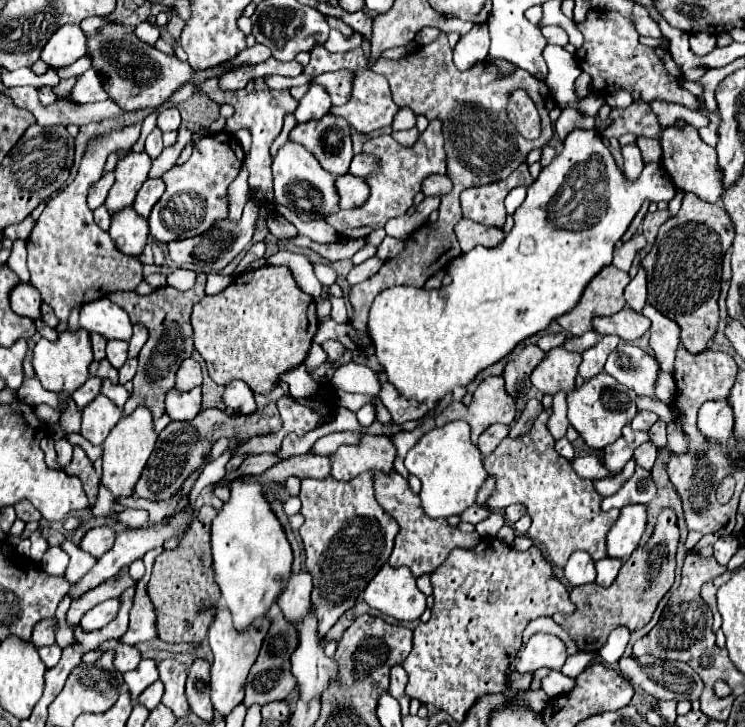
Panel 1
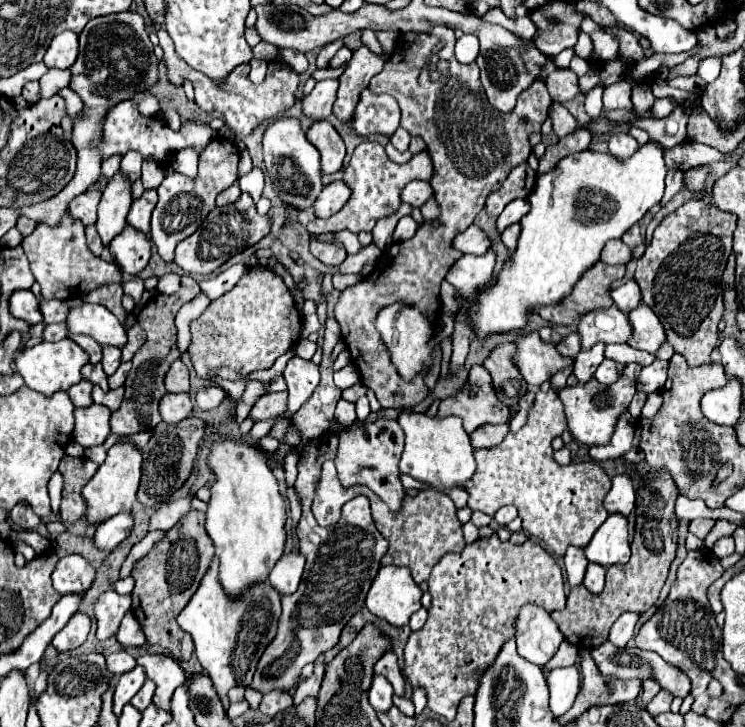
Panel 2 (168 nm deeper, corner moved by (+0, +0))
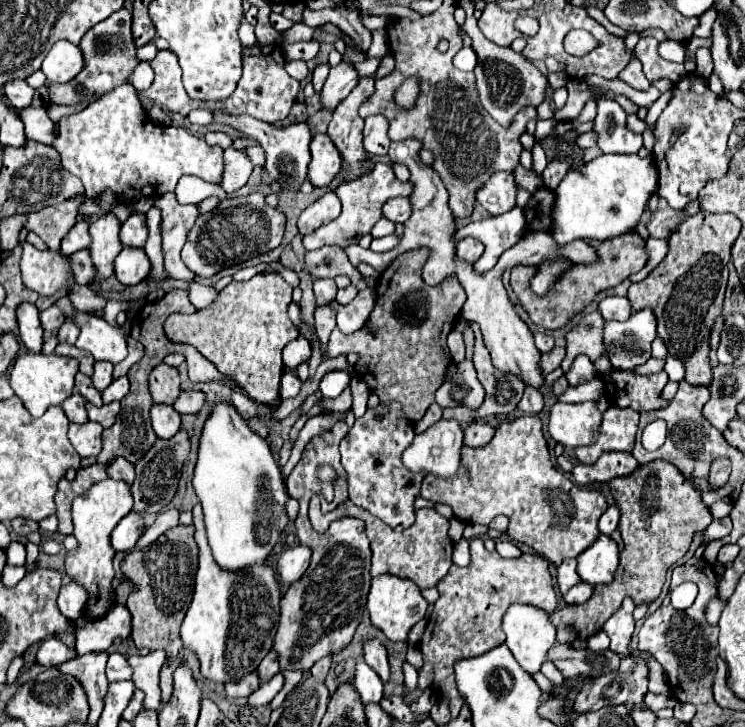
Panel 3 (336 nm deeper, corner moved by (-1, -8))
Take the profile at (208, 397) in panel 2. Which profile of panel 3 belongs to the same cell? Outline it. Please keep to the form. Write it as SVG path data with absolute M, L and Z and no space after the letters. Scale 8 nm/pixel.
M182 391L172 407L178 413L186 415L186 413L198 413L202 405L204 405L204 393L202 391Z

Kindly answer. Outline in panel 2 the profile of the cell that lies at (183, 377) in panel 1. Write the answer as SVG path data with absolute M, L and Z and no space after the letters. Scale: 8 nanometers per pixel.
M177 359L167 375L165 375L165 387L171 393L187 393L189 391L189 371L181 359Z

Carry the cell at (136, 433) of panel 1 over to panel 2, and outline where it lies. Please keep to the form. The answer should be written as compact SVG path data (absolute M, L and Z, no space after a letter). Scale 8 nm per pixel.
M119 437L119 441L107 451L107 459L103 461L103 465L99 465L93 479L83 487L83 497L89 505L85 513L89 523L101 523L117 513L131 513L141 479L141 463L143 451L125 437Z

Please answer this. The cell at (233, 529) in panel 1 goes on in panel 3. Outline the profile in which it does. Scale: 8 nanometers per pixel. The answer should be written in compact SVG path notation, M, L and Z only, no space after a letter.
M230 401L216 403L204 423L192 487L204 511L206 537L214 561L228 571L264 563L288 523L288 493L268 441L248 427L248 421L240 417Z

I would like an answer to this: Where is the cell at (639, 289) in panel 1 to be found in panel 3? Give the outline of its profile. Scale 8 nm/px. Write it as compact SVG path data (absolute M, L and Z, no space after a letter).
M606 297L598 303L598 311L604 321L624 321L632 315L628 297Z

